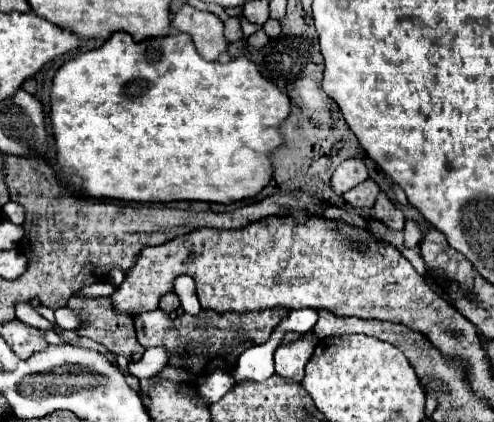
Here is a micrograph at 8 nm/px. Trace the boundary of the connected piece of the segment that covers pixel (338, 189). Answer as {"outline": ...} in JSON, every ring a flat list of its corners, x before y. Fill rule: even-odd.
{"outline":[[348,158,336,168,336,172,332,176,332,190,336,194,344,194,364,180,368,180,366,164,358,158]]}

